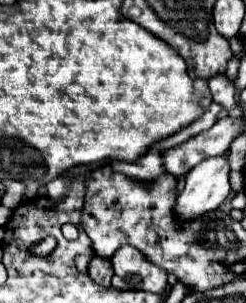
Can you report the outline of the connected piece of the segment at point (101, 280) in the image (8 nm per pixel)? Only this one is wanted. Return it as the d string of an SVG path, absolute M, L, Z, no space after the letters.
M94 256L90 260L90 266L88 266L88 272L90 272L90 278L102 286L110 286L110 278L112 278L112 266L110 266L110 260L106 258L98 258Z

